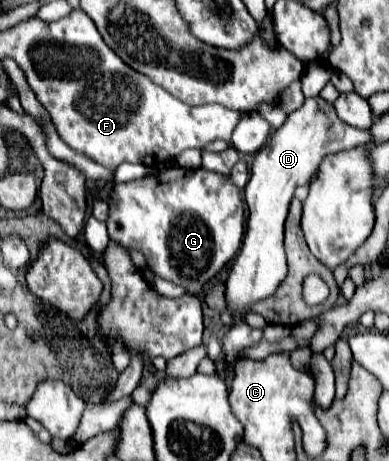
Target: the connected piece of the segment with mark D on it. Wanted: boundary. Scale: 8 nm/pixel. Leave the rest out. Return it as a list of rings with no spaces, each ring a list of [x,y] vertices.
[[[321,97],[305,99],[305,103],[287,115],[285,123],[271,133],[269,143],[255,155],[251,179],[245,187],[245,201],[249,207],[247,217],[247,231],[243,237],[243,245],[239,255],[233,261],[229,277],[225,281],[225,299],[229,305],[229,313],[233,323],[229,325],[221,347],[223,347],[223,361],[227,367],[235,367],[243,353],[261,341],[261,331],[253,329],[245,323],[245,315],[249,307],[257,301],[263,301],[275,293],[281,281],[287,275],[287,261],[283,249],[283,225],[289,211],[289,203],[297,185],[309,181],[313,171],[319,167],[321,159],[331,153],[355,149],[361,145],[371,143],[373,137],[369,131],[355,129],[343,123],[333,105]]]

